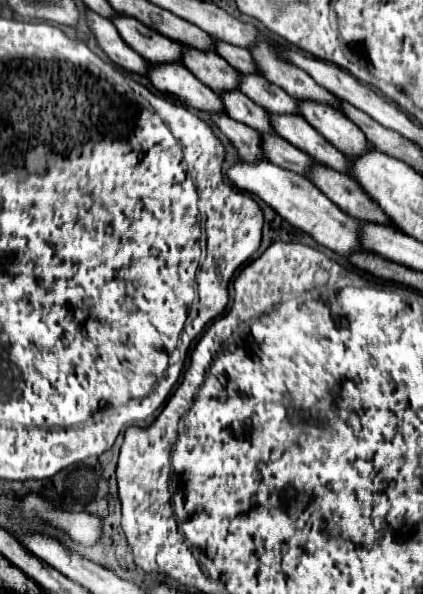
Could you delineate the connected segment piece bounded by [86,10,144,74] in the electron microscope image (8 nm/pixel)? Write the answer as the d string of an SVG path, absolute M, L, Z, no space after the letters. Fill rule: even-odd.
M86 10L86 20L88 20L88 26L90 26L90 30L92 30L98 46L104 50L104 54L114 64L118 64L124 70L142 74L142 62L144 62L144 58L140 54L136 54L122 40L122 36L116 32L114 24L108 18L102 18L100 14L96 14L92 10Z

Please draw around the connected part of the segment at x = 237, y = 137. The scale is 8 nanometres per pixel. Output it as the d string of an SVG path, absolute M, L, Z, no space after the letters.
M226 112L224 114L210 114L212 122L220 128L220 132L232 142L232 146L238 150L240 156L250 158L250 162L254 162L254 158L262 158L262 150L258 150L258 132L252 130L246 124L240 124L236 120L232 120Z

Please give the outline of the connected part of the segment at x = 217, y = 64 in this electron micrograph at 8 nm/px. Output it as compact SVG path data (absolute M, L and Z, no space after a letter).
M186 46L182 54L182 64L194 72L194 76L214 92L222 90L224 86L238 86L238 72L216 52L198 52L194 46Z

